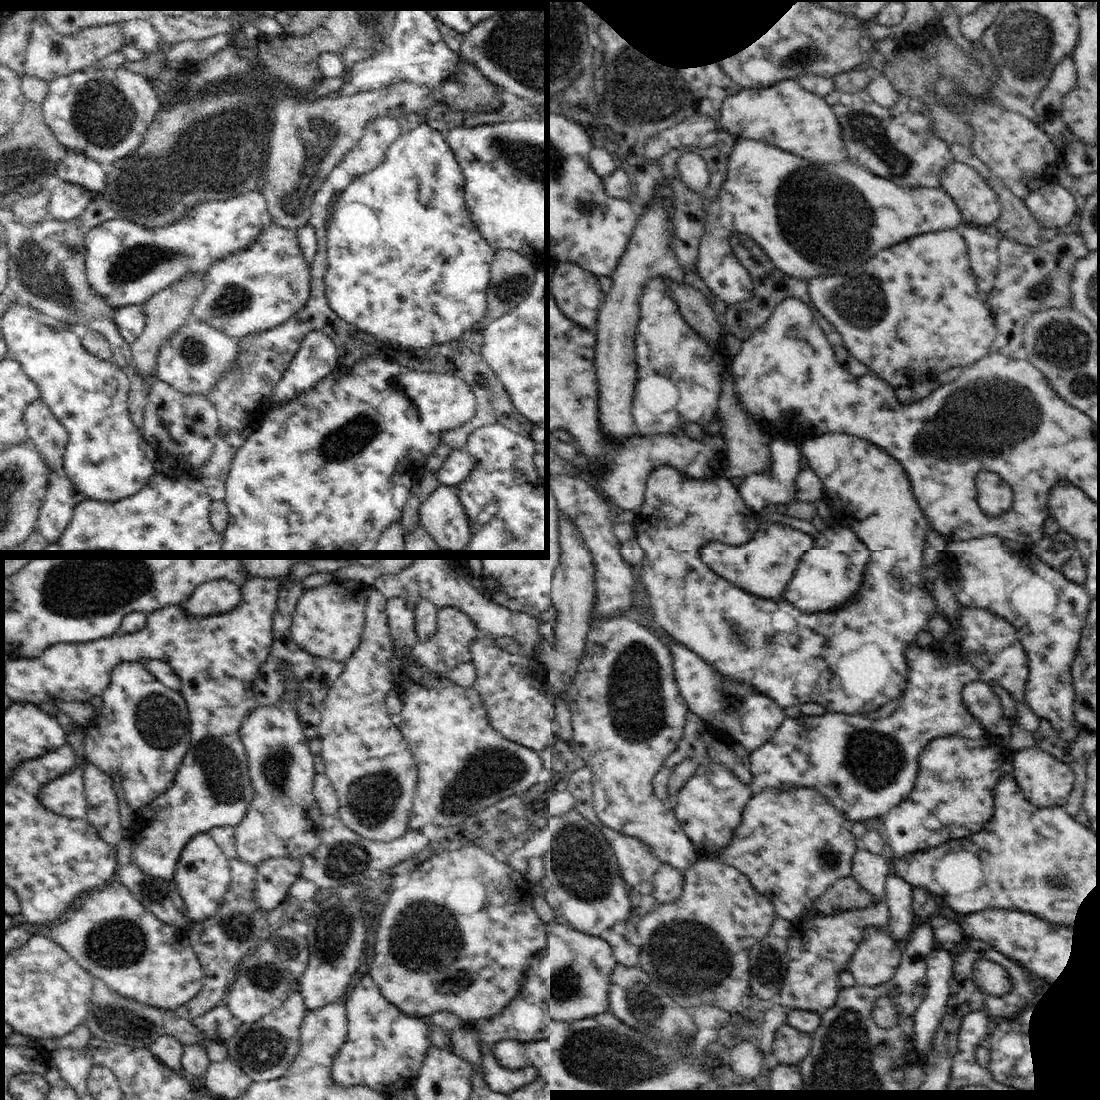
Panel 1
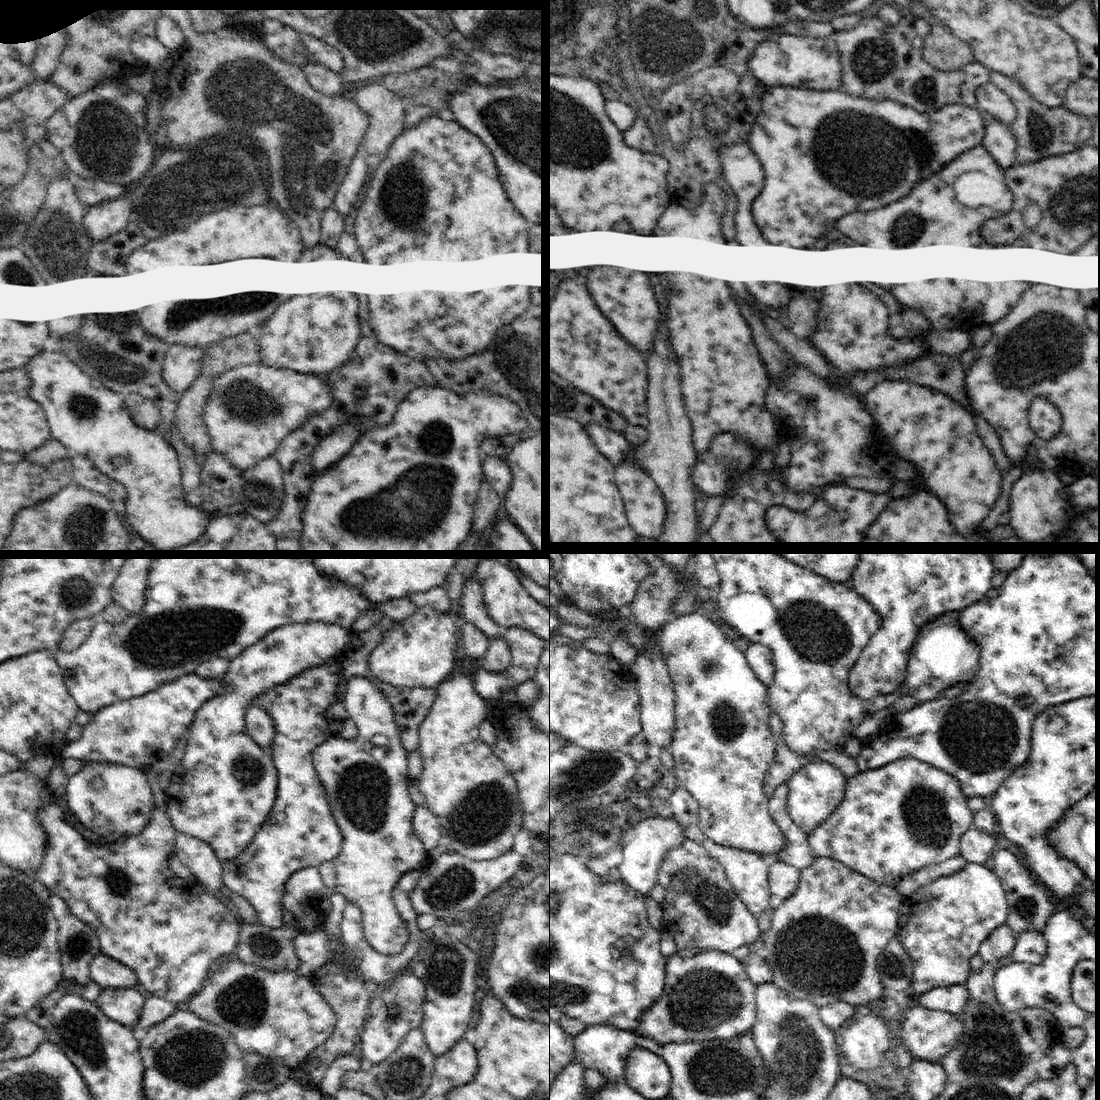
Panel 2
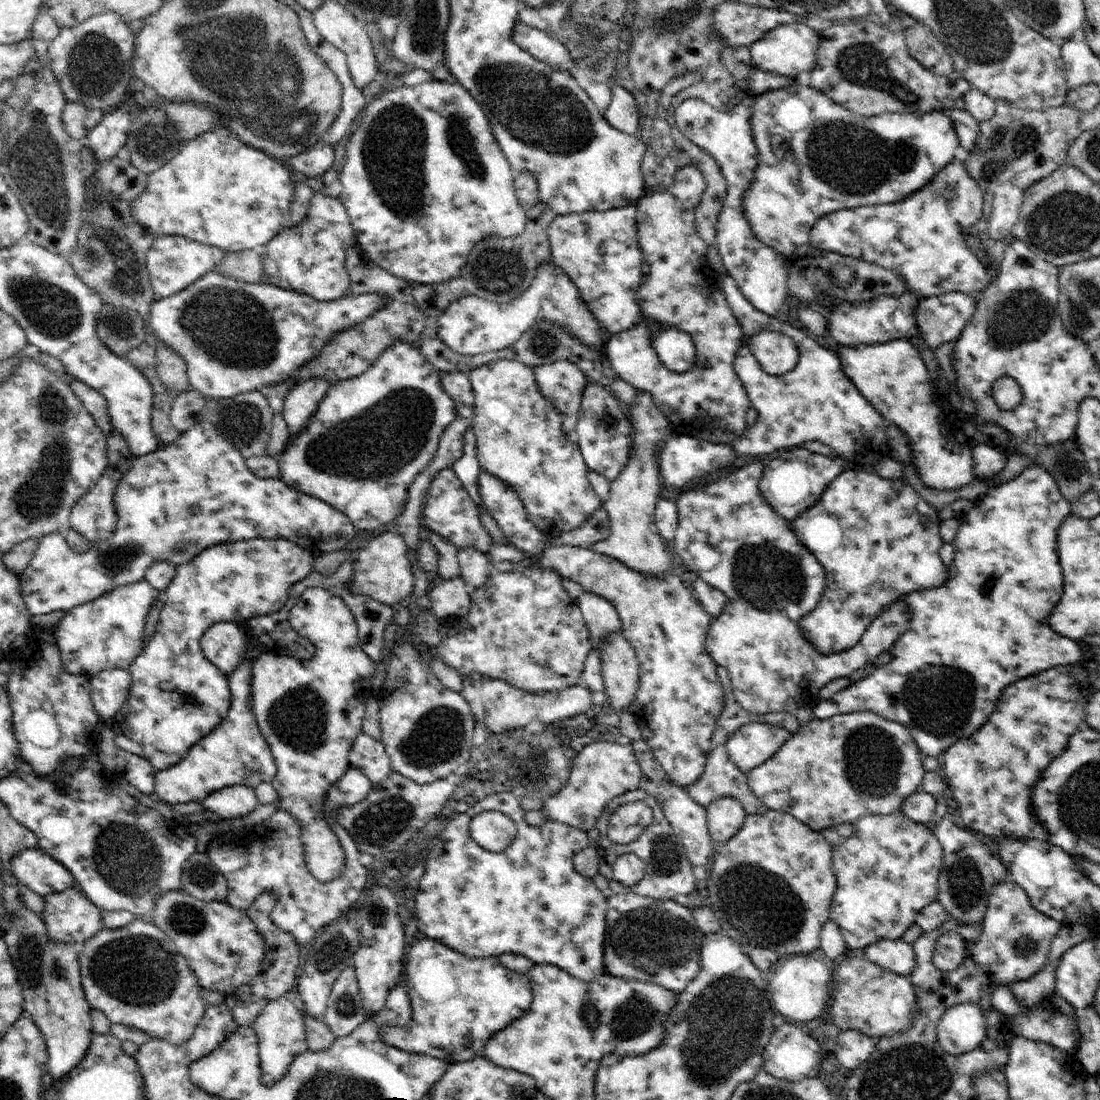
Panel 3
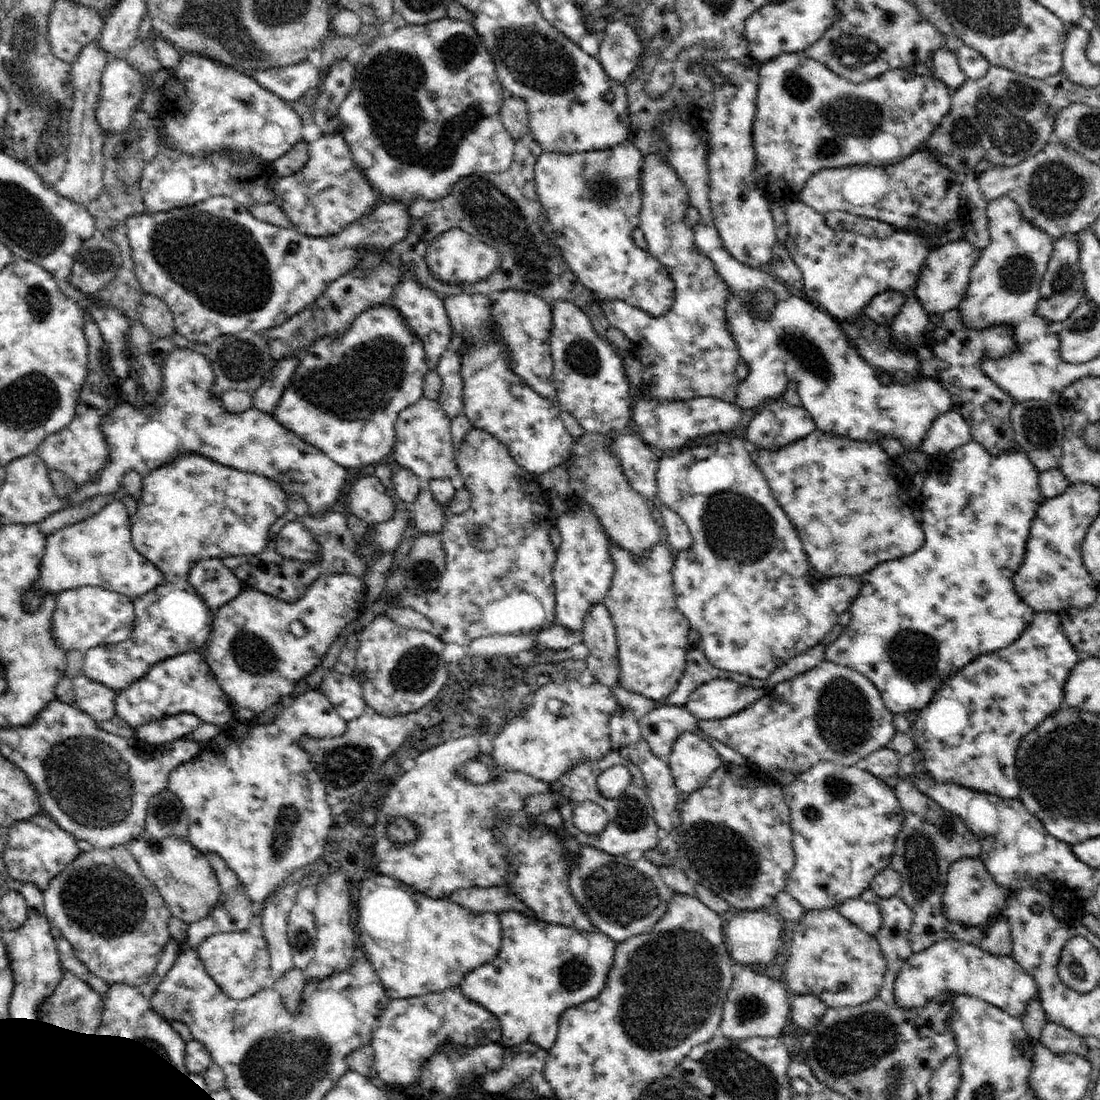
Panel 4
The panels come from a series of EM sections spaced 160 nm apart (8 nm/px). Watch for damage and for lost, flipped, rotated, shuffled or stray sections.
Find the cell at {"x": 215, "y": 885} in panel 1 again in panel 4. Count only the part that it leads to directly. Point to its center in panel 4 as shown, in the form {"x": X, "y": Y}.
{"x": 179, "y": 726}

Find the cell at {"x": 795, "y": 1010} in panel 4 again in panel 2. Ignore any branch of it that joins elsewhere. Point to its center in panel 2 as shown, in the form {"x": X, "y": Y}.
{"x": 926, "y": 1080}

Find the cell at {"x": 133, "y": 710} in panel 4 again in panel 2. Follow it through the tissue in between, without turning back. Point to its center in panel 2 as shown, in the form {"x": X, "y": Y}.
{"x": 302, "y": 832}

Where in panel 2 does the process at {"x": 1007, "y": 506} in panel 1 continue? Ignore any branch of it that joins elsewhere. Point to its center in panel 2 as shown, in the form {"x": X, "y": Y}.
{"x": 1046, "y": 420}

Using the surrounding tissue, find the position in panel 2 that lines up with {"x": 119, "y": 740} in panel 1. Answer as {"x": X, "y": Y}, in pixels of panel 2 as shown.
{"x": 212, "y": 794}

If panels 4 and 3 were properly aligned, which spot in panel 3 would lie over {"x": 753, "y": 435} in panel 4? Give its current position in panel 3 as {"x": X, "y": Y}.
{"x": 772, "y": 481}

